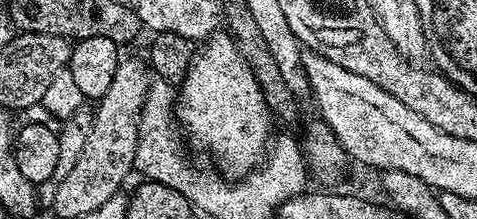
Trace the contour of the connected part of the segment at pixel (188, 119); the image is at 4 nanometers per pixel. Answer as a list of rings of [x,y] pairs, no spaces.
[[[215,32],[195,49],[179,90],[182,91],[179,94],[177,91],[176,101],[172,106],[173,117],[180,126],[182,121],[181,129],[184,134],[186,129],[191,147],[194,145],[196,149],[207,150],[210,153],[211,160],[218,165],[216,170],[219,175],[230,180],[241,180],[251,170],[259,169],[260,163],[268,153],[268,143],[272,138],[272,115],[269,106],[266,105],[266,95],[263,94],[260,84],[256,84],[250,65],[242,58],[238,42],[229,33]]]

